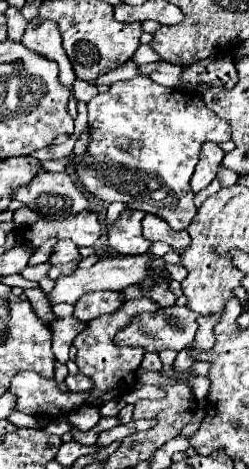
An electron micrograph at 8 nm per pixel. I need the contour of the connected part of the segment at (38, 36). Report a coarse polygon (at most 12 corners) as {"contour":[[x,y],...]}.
{"contour":[[54,21],[28,23],[22,45],[58,63],[58,81],[70,89],[76,73]]}

